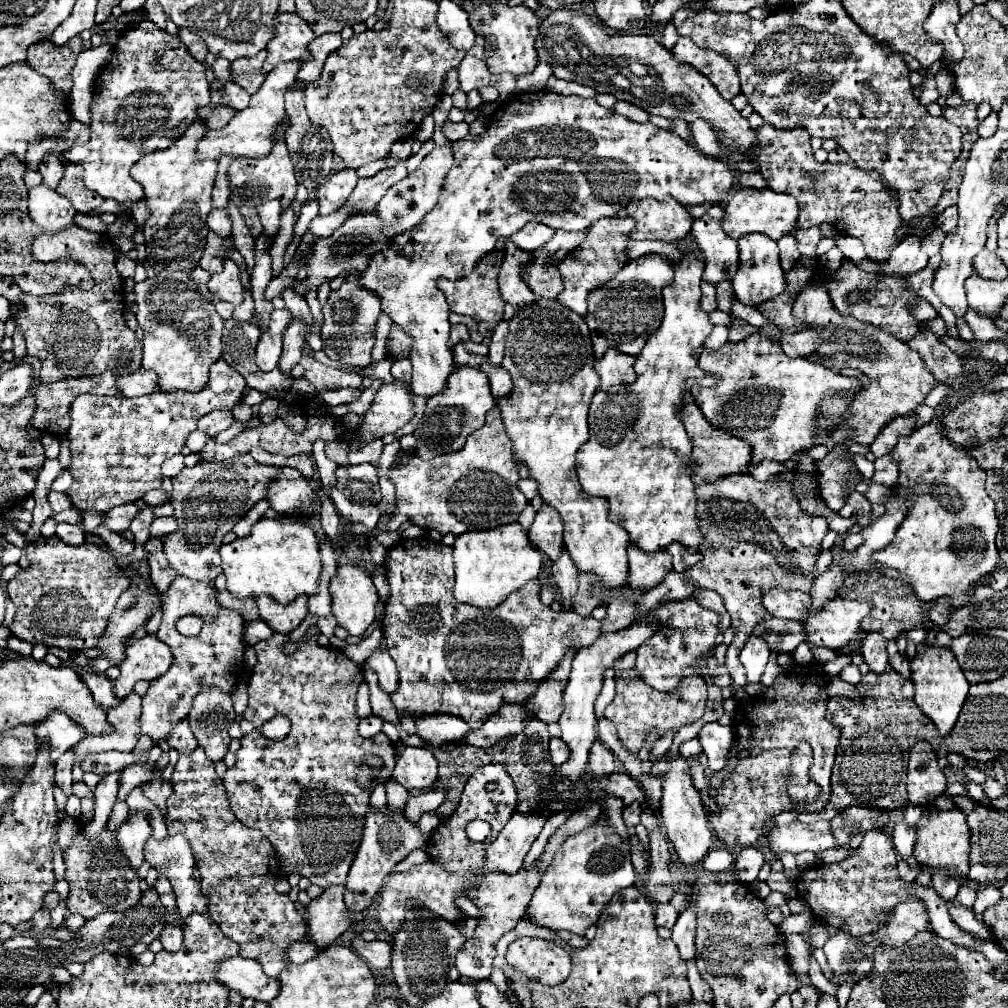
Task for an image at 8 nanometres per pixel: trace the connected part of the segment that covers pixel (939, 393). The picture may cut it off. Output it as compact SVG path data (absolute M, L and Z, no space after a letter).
M938 383L926 397L924 404L935 408L939 405L942 399L947 395L948 387L944 384Z

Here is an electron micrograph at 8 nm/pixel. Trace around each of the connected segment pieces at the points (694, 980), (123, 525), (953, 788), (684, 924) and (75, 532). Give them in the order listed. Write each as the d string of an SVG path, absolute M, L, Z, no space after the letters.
M695 961L693 963L687 963L689 967L689 973L687 973L687 979L691 983L691 989L693 989L693 1001L703 1001L703 1003L713 1003L713 991L709 987L707 981L701 979L697 967L695 967Z
M127 503L125 507L113 507L113 511L107 511L103 515L103 525L109 531L121 535L129 529L129 525L137 513L139 513L139 507L135 503Z
M945 767L943 771L945 771L945 775L947 775L947 789L945 789L945 795L947 795L947 797L967 795L967 791L965 791L965 785L963 785L963 783L959 783L959 781L955 779L955 773L953 773L949 767Z
M689 899L689 907L679 913L679 919L673 927L673 937L671 937L679 949L679 955L683 961L695 959L695 915L693 915L693 899Z
M57 523L57 537L59 537L63 543L69 543L69 545L81 545L81 543L85 543L85 535L83 535L81 525Z

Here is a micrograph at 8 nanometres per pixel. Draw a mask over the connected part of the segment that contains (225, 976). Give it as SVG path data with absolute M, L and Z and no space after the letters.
M233 957L219 965L219 979L231 991L241 993L243 997L253 997L255 1001L273 1001L279 993L279 979L267 977L261 969L261 963L255 959Z

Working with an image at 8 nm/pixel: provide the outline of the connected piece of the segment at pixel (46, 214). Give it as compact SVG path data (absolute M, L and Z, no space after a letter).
M39 185L29 189L29 217L41 231L45 233L57 233L73 223L75 209L57 191Z

